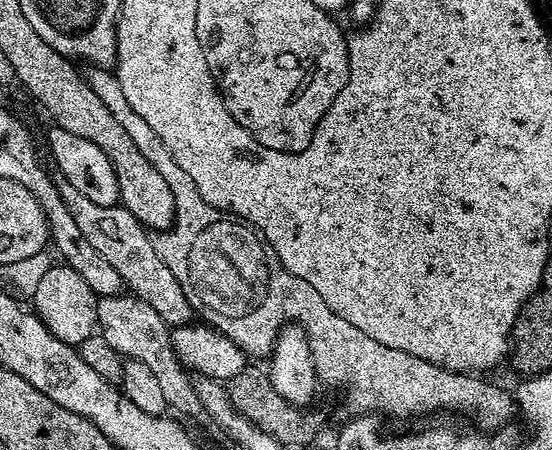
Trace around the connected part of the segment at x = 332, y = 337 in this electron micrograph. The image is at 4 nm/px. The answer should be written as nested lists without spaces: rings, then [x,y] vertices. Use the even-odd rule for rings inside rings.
[[[95,68],[86,75],[87,82],[101,96],[101,104],[113,112],[113,116],[121,123],[121,128],[129,132],[133,144],[161,172],[161,177],[169,184],[173,191],[173,204],[175,205],[175,222],[170,230],[165,230],[154,235],[155,251],[157,256],[177,276],[177,284],[181,284],[181,292],[185,292],[185,300],[189,303],[196,315],[203,314],[202,321],[208,326],[214,326],[229,340],[233,340],[242,348],[248,359],[266,359],[270,355],[271,348],[275,344],[275,338],[280,330],[288,324],[300,326],[305,332],[309,342],[309,352],[313,358],[315,377],[320,383],[323,382],[331,390],[343,390],[343,402],[355,416],[384,416],[388,414],[391,418],[419,418],[422,414],[435,414],[438,410],[452,410],[455,414],[468,414],[476,418],[478,425],[483,428],[503,428],[514,414],[517,414],[517,405],[514,397],[507,394],[499,386],[486,382],[486,377],[476,376],[474,373],[458,374],[455,370],[446,370],[437,364],[429,364],[409,352],[401,352],[397,348],[385,348],[385,344],[377,344],[370,336],[365,336],[361,328],[349,324],[349,320],[341,320],[325,304],[325,299],[313,289],[309,280],[301,280],[301,276],[293,276],[281,264],[277,252],[261,237],[260,231],[236,218],[234,214],[219,210],[213,204],[209,204],[197,192],[197,184],[193,184],[191,177],[171,159],[169,148],[161,144],[161,136],[129,108],[129,100],[125,100],[125,92],[121,92],[121,84],[118,77],[110,69]]]

